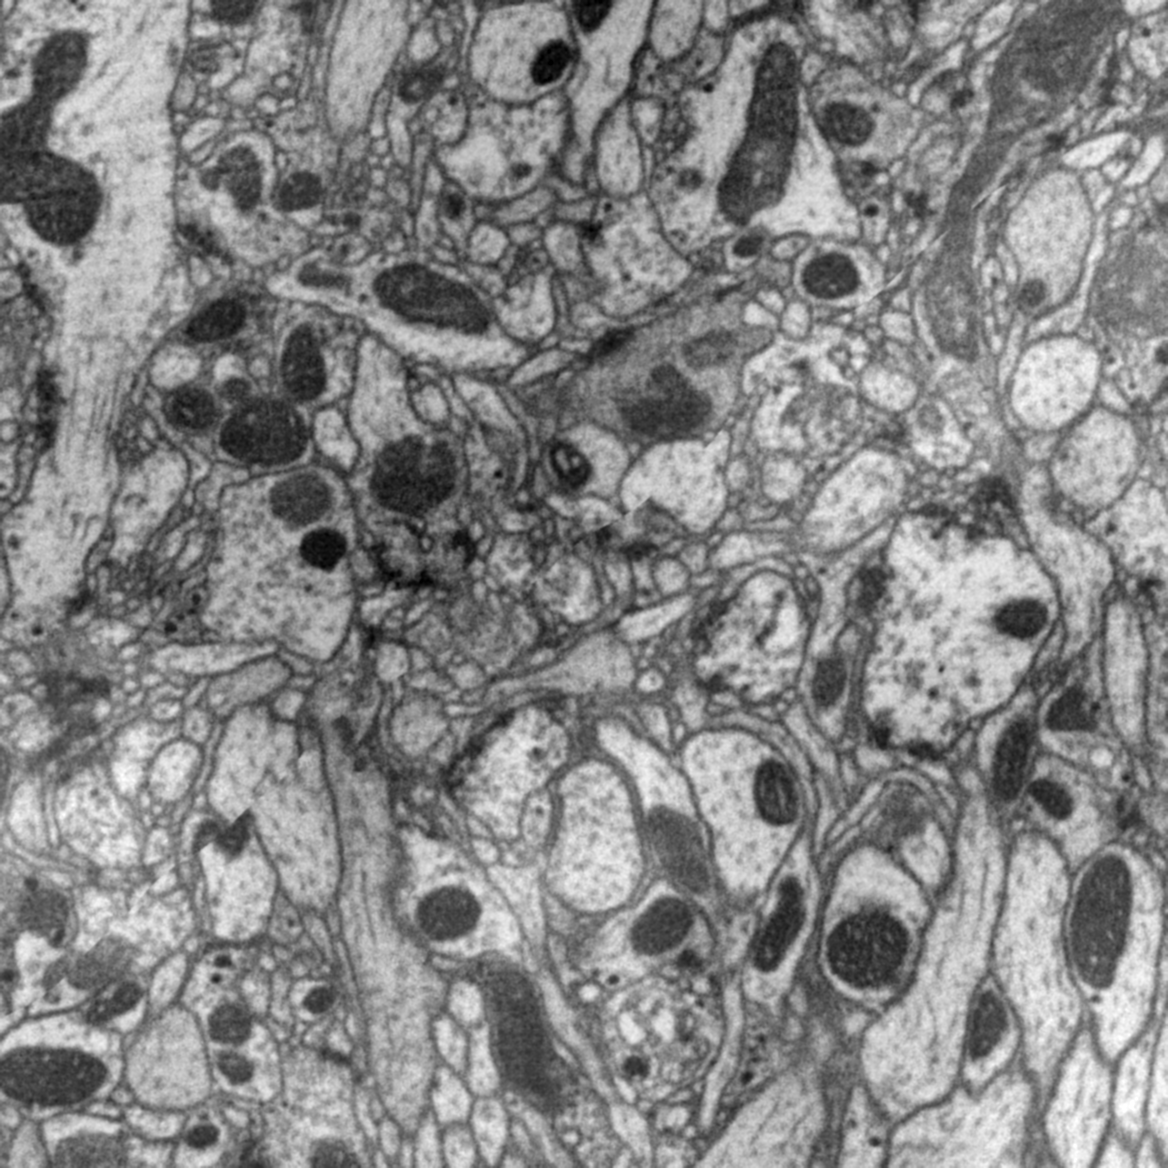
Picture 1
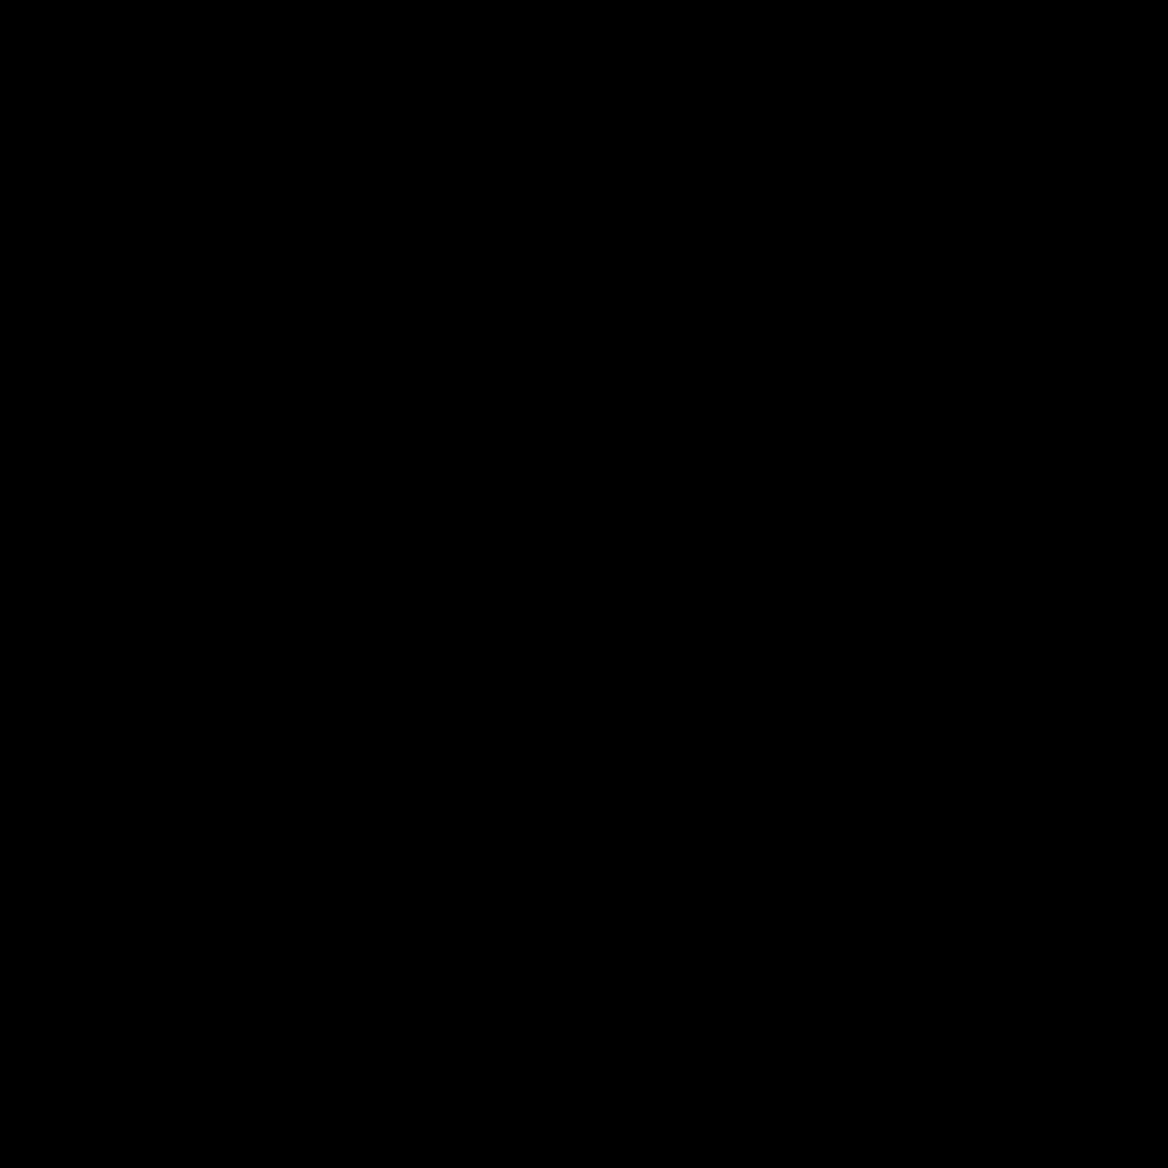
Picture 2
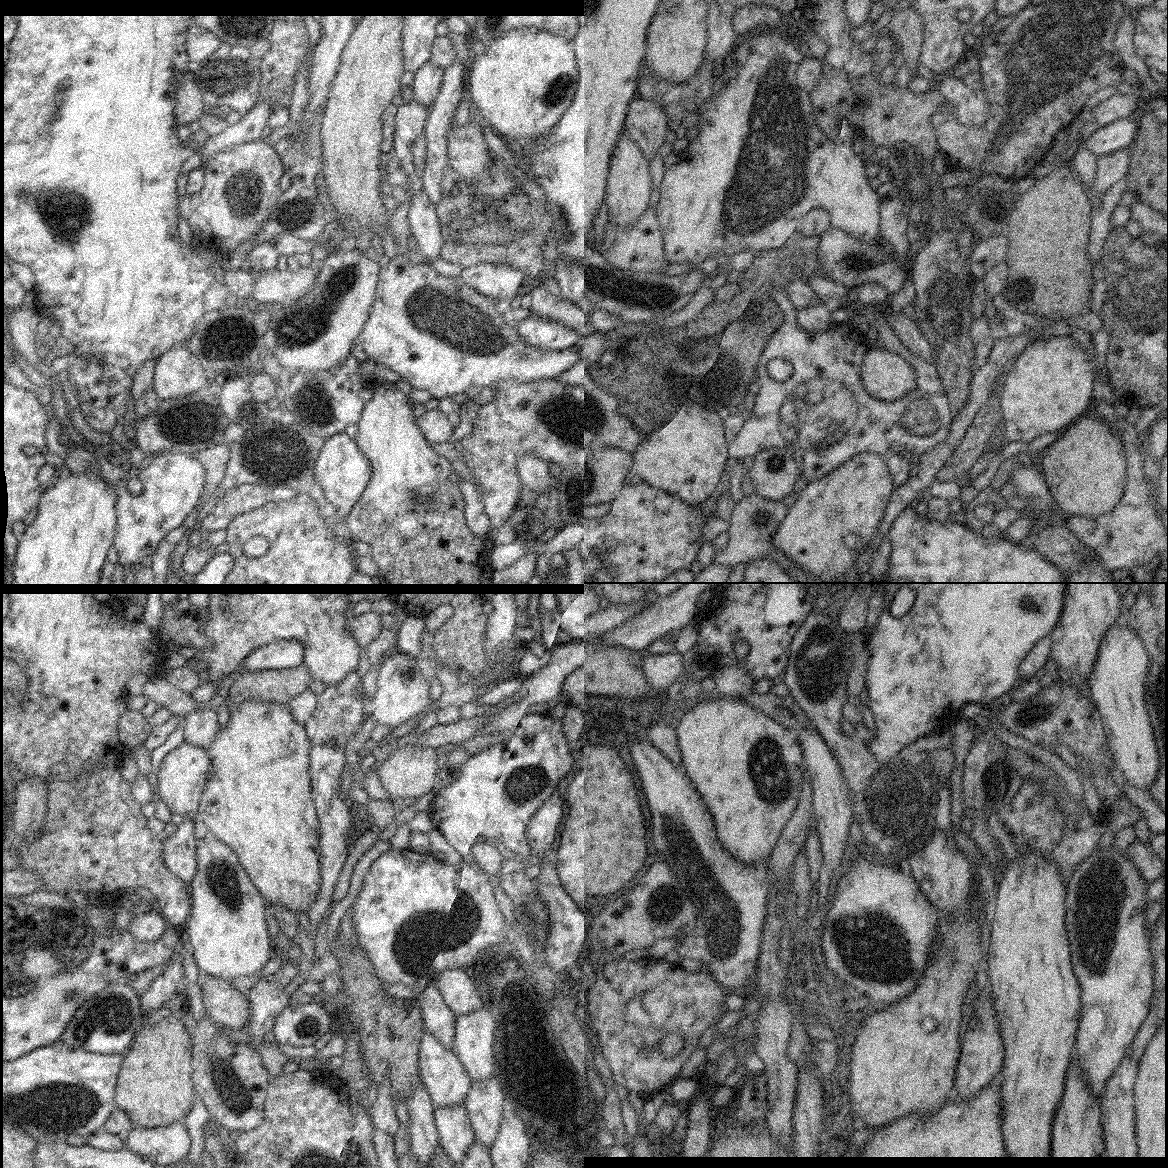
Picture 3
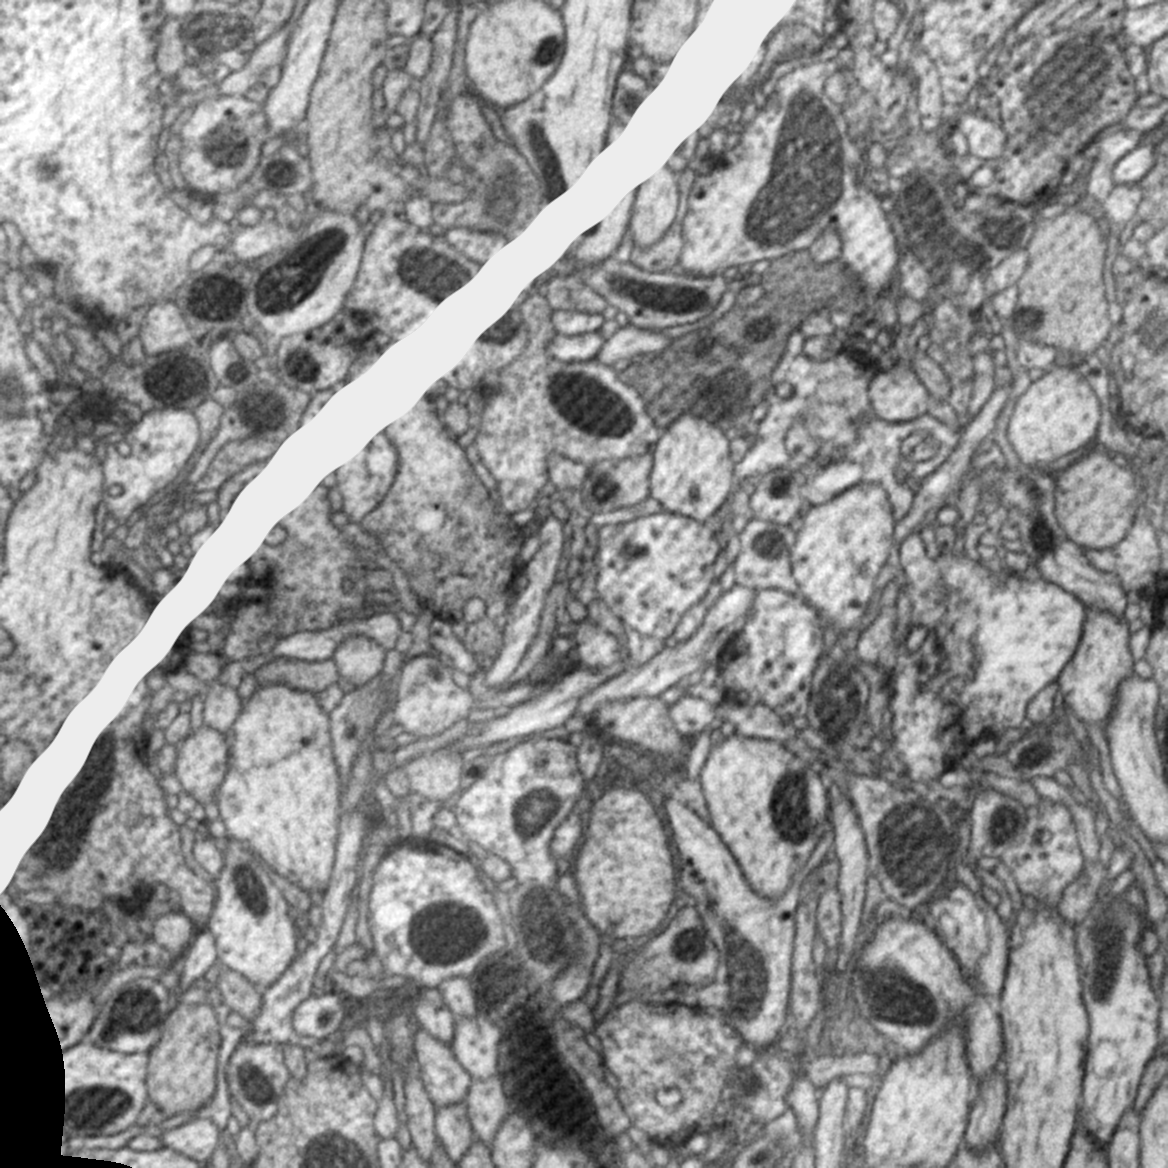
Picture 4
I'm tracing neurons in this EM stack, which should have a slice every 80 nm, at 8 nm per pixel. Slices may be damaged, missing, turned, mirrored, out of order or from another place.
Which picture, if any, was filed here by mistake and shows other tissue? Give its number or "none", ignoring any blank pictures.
none

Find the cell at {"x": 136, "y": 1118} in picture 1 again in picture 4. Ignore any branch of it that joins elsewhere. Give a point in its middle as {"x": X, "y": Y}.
{"x": 197, "y": 1139}

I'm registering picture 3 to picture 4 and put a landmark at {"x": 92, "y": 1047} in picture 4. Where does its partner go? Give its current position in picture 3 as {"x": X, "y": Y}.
{"x": 64, "y": 1047}

